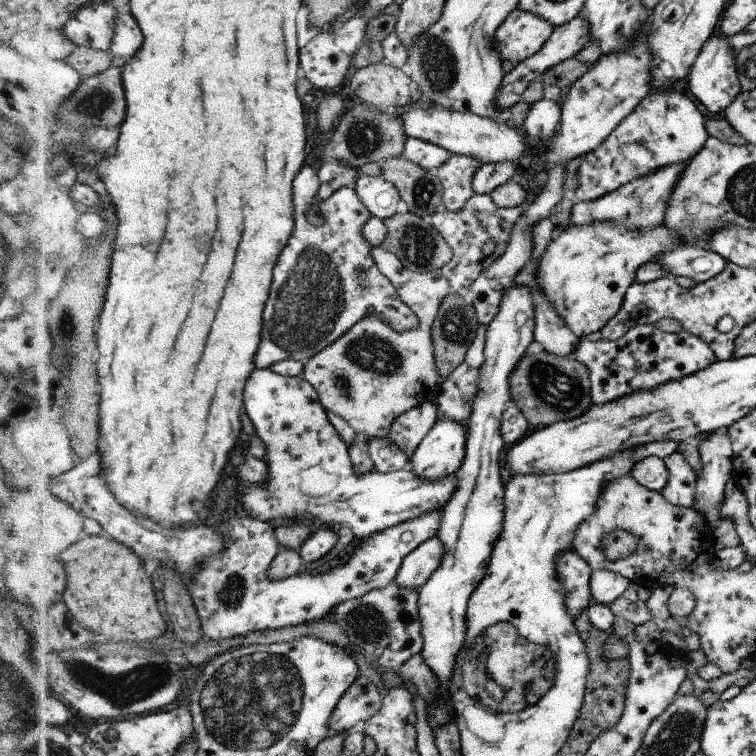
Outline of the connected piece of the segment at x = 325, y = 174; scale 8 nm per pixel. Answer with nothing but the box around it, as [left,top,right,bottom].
[316,159,360,204]

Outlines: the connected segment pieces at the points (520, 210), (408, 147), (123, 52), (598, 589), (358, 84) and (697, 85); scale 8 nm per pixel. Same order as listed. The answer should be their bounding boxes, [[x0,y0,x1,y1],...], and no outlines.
[[428,195,529,299],[402,138,452,171],[111,11,146,58],[590,571,630,605],[350,62,410,112],[688,30,741,115]]

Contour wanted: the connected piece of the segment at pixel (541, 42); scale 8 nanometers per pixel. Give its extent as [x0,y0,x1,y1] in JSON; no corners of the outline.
[494,8,555,68]

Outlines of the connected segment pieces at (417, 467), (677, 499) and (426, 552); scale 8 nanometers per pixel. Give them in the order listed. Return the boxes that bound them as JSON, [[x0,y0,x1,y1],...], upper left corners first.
[[409,418,469,482],[660,452,697,507],[396,536,445,590]]

